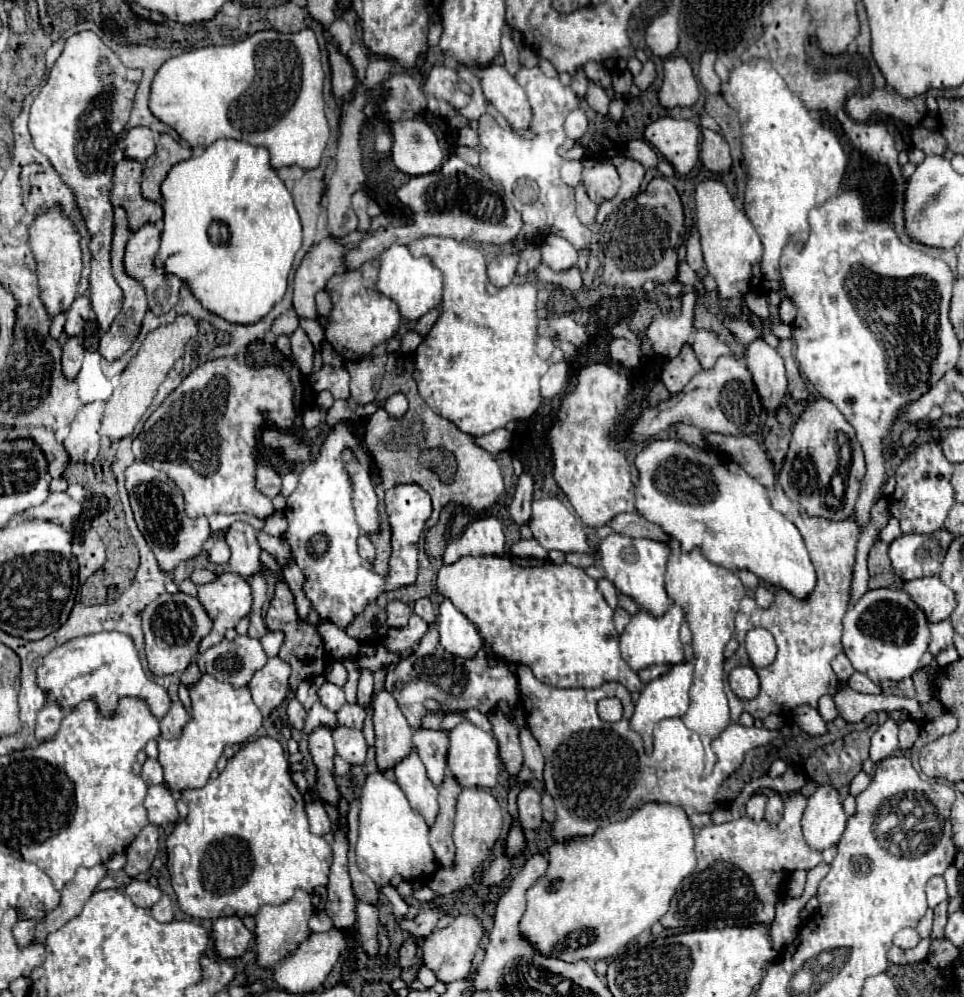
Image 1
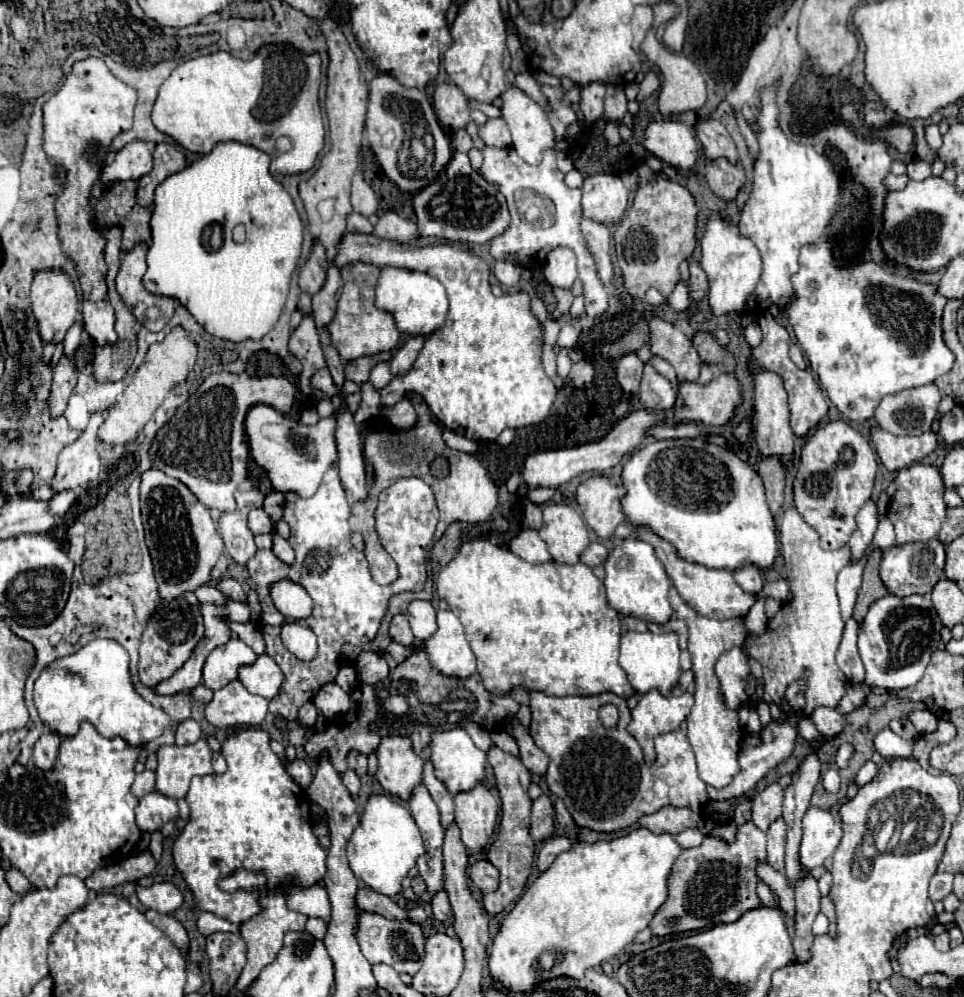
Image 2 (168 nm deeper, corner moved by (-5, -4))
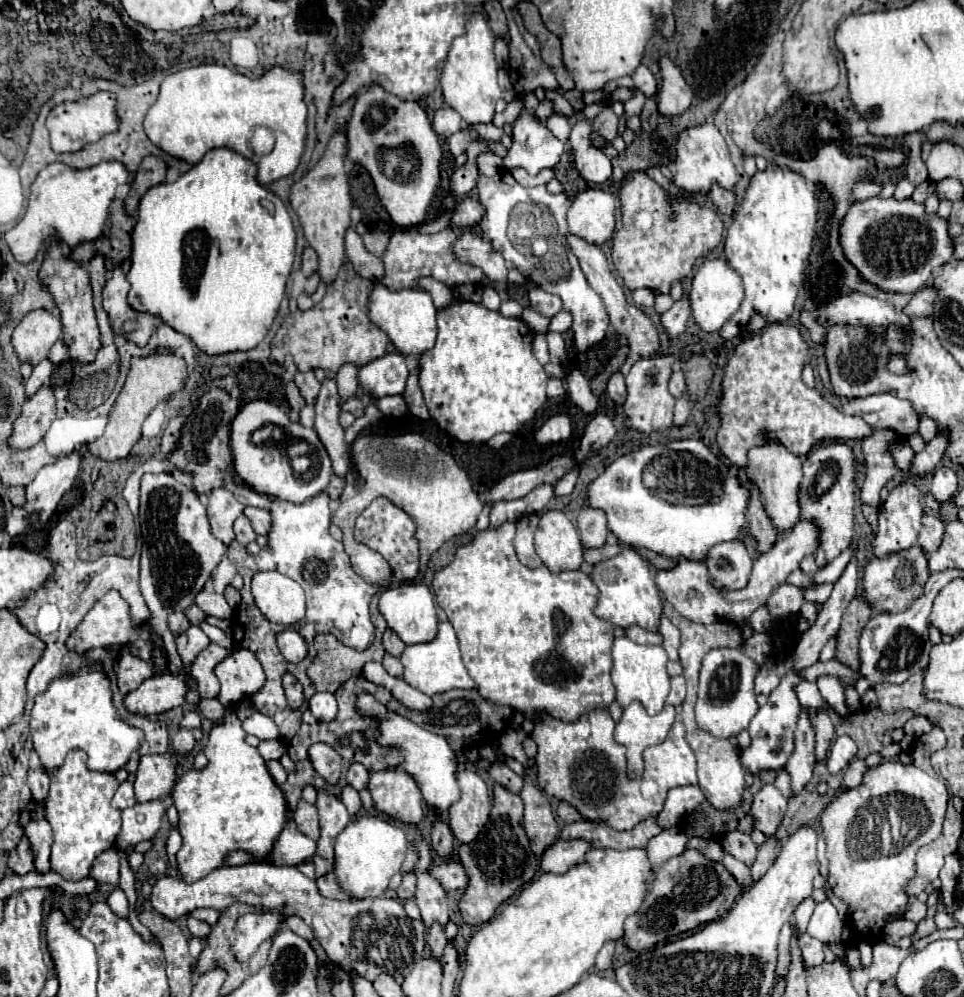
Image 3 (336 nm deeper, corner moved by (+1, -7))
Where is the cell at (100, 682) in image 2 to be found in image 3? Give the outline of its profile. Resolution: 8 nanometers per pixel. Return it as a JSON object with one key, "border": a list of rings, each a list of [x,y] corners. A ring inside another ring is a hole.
{"border":[[[99,664],[91,666],[93,672],[67,674],[57,682],[49,684],[49,690],[35,698],[35,706],[31,710],[31,736],[35,752],[39,754],[41,768],[45,772],[57,770],[63,764],[63,758],[71,750],[83,750],[87,754],[87,768],[95,772],[117,772],[123,768],[141,742],[141,730],[119,720],[113,702],[111,702],[111,682],[99,668]]]}

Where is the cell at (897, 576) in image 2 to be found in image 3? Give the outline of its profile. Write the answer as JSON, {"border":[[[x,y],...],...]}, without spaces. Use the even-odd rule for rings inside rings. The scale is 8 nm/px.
{"border":[[[913,546],[909,550],[889,554],[883,560],[873,558],[863,570],[861,586],[863,586],[863,596],[873,612],[877,614],[901,612],[901,610],[907,610],[911,602],[923,594],[923,586],[927,578],[929,578],[927,556],[919,546]]]}

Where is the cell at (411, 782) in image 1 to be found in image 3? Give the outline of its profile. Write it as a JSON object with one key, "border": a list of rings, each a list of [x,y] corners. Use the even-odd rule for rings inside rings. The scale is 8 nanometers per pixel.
{"border":[[[417,834],[415,846],[419,848],[419,862],[415,866],[415,876],[417,876],[415,902],[421,910],[421,920],[425,922],[427,928],[431,928],[433,922],[439,922],[441,926],[445,926],[449,922],[449,906],[447,906],[447,896],[443,886],[429,874],[429,868],[433,866],[431,850],[423,842],[421,834]]]}

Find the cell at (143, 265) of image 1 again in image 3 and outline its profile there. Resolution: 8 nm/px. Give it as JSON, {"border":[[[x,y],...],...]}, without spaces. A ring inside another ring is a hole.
{"border":[[[129,260],[111,272],[111,278],[103,288],[103,308],[109,314],[113,332],[125,336],[129,342],[143,348],[155,330],[155,316],[135,312],[127,304],[127,292],[129,292],[127,272],[129,272]]]}

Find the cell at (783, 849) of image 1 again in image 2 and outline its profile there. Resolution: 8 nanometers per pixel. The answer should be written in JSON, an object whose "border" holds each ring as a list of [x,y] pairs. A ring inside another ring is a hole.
{"border":[[[747,821],[737,827],[735,841],[707,835],[699,847],[685,849],[675,861],[675,871],[669,879],[667,903],[663,903],[651,921],[653,935],[697,931],[721,923],[733,923],[743,913],[761,907],[755,891],[759,883],[755,869],[759,863],[767,863],[765,843],[765,833],[759,831],[753,821]]]}

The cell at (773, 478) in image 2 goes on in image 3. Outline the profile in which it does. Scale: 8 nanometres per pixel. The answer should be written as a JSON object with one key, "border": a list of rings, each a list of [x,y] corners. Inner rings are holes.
{"border":[[[753,486],[751,488],[751,498],[749,498],[749,508],[747,508],[747,520],[749,520],[749,534],[755,538],[755,550],[759,554],[767,552],[773,548],[777,540],[777,532],[769,518],[765,516],[765,510],[761,510],[761,500],[759,500],[759,490]]]}

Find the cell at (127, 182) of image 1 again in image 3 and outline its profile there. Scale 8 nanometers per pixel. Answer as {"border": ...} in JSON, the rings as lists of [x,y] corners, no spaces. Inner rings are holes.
{"border":[[[113,200],[109,208],[109,220],[105,226],[103,238],[83,244],[71,252],[71,258],[77,264],[87,264],[95,254],[105,258],[107,270],[117,268],[131,256],[131,232],[135,226],[135,218],[125,214],[123,202]]]}

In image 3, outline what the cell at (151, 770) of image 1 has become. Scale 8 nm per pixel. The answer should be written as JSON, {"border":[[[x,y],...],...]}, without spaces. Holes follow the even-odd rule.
{"border":[[[127,780],[119,784],[113,800],[111,800],[111,806],[117,808],[117,810],[125,810],[129,806],[135,804],[135,796],[133,796],[133,784],[129,784]]]}

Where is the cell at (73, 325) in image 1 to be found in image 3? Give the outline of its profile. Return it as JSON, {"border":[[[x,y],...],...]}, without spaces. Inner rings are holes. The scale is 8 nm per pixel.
{"border":[[[57,340],[57,342],[53,344],[53,348],[49,350],[49,360],[53,362],[53,366],[57,366],[57,364],[65,362],[67,358],[69,358],[69,354],[67,354],[67,346],[65,346],[61,340]]]}

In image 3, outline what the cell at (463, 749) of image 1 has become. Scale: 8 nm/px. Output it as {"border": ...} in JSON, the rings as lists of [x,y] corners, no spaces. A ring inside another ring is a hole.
{"border":[[[359,694],[357,702],[355,702],[355,710],[363,716],[375,722],[375,730],[377,730],[377,742],[385,748],[395,748],[401,752],[403,756],[403,770],[407,774],[411,774],[421,790],[421,796],[425,800],[425,806],[435,810],[435,814],[445,814],[449,810],[451,804],[455,804],[461,796],[459,786],[457,786],[457,762],[455,752],[449,748],[449,744],[445,742],[445,738],[441,738],[439,734],[433,734],[417,724],[413,724],[409,718],[391,712],[387,706],[383,706],[375,696],[371,694]]]}

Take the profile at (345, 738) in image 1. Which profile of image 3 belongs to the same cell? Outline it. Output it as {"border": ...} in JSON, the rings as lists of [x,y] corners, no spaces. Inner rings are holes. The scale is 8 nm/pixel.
{"border":[[[361,764],[349,766],[349,770],[347,770],[347,782],[349,782],[355,790],[367,788],[367,780],[369,780],[369,772],[365,770],[365,766],[361,766]]]}

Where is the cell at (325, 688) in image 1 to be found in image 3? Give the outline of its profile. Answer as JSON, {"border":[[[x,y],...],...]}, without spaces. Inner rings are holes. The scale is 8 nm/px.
{"border":[[[317,692],[309,700],[309,710],[319,722],[331,722],[337,716],[337,702],[331,692]]]}

